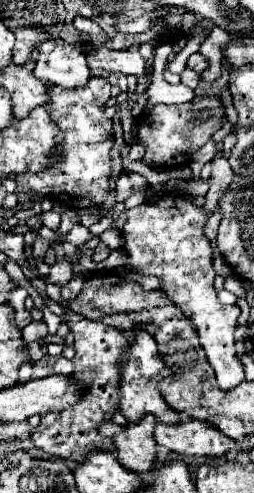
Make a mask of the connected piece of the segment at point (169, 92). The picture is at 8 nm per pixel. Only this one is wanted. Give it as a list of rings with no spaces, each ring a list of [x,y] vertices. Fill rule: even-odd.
[[[155,49],[152,83],[150,83],[148,91],[134,105],[134,109],[132,109],[134,117],[148,113],[156,103],[166,103],[166,105],[186,103],[186,101],[192,101],[196,97],[194,91],[184,84],[172,85],[165,81],[164,70],[168,63],[168,56],[172,53],[173,49]]]

